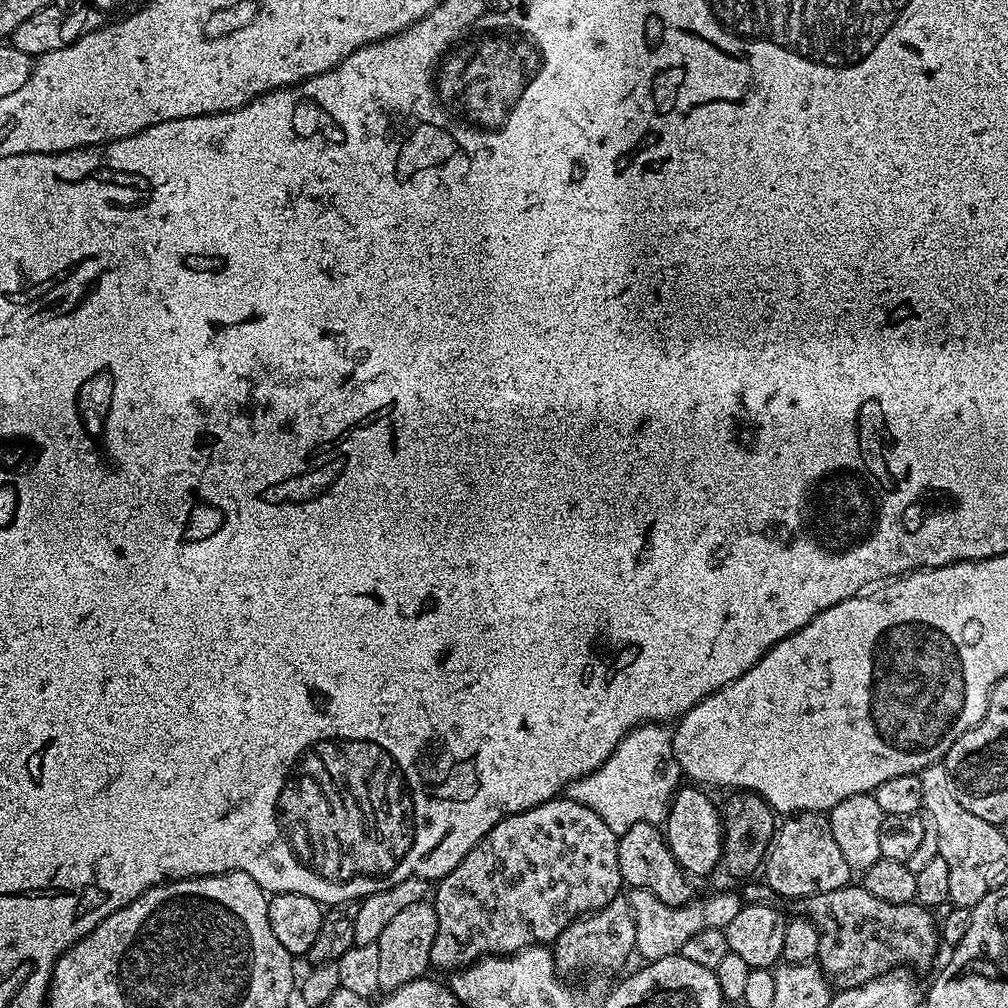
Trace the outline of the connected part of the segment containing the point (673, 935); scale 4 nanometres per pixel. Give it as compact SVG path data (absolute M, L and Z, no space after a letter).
M634 888L627 893L628 905L636 914L636 952L644 955L645 961L661 960L667 956L675 956L682 946L686 946L686 938L694 938L701 930L718 930L730 926L730 921L738 915L742 907L739 895L732 892L716 892L713 896L694 898L689 904L682 906L666 906L650 890Z

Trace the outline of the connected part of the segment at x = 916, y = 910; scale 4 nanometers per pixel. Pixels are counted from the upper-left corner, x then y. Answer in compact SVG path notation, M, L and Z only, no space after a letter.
M845 886L838 890L830 890L826 894L807 897L803 901L803 915L811 920L820 932L818 942L818 963L820 969L828 977L829 984L837 989L854 988L870 982L895 968L916 966L912 964L928 964L936 956L936 947L942 941L938 931L938 920L935 920L929 909L913 902L906 905L894 905L884 902L868 893L863 886Z

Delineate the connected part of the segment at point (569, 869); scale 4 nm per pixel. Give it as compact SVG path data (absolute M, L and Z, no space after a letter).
M567 798L548 800L544 804L539 804L537 808L502 818L477 842L474 850L470 850L470 854L466 854L466 858L462 858L462 862L458 862L458 866L454 866L454 870L450 870L450 874L439 877L440 885L437 888L435 885L434 907L438 918L438 930L434 934L434 946L430 946L431 967L433 969L441 968L445 974L448 974L453 970L468 967L475 960L483 960L486 956L510 956L514 952L530 947L531 944L551 945L558 938L558 934L562 934L562 930L566 930L566 926L574 923L579 916L597 912L602 906L606 906L621 895L622 881L618 870L619 841L618 833L610 830L610 826L606 826L606 822L602 822L602 818L598 818L598 814L594 814L594 810L590 810L590 806Z

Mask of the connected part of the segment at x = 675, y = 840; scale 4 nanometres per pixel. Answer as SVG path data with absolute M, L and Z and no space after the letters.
M681 787L672 797L666 821L666 839L674 858L689 877L704 876L715 870L721 863L724 849L724 829L722 812L699 787Z

